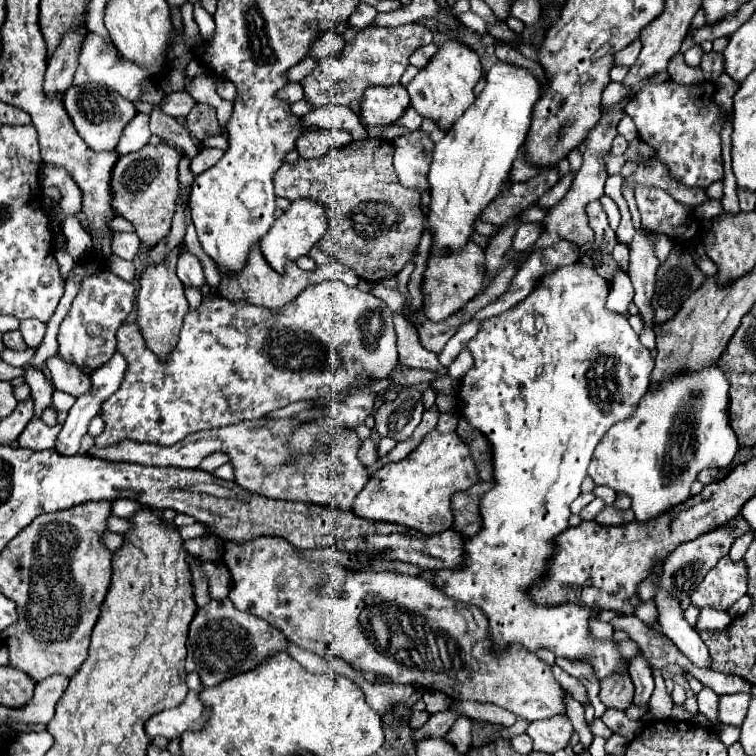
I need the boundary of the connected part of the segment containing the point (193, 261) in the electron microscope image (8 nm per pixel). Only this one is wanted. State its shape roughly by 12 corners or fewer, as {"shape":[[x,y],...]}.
{"shape":[[189,249],[177,259],[183,285],[203,287],[201,263]]}

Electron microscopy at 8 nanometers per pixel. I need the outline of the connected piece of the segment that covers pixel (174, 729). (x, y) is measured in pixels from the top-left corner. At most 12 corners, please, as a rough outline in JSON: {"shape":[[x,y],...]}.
{"shape":[[187,673],[185,701],[153,715],[145,731],[175,739],[203,727],[205,707],[199,701],[199,675]]}

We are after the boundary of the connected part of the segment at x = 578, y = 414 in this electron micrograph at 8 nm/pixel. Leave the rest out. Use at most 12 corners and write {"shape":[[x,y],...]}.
{"shape":[[595,265],[467,343],[461,413],[497,485],[435,571],[497,647],[629,661],[591,611],[535,607],[591,455],[653,357]]}

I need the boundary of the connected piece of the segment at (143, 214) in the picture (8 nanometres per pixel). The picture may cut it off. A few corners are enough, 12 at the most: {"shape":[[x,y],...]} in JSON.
{"shape":[[127,153],[113,169],[113,209],[147,245],[171,229],[181,153]]}

